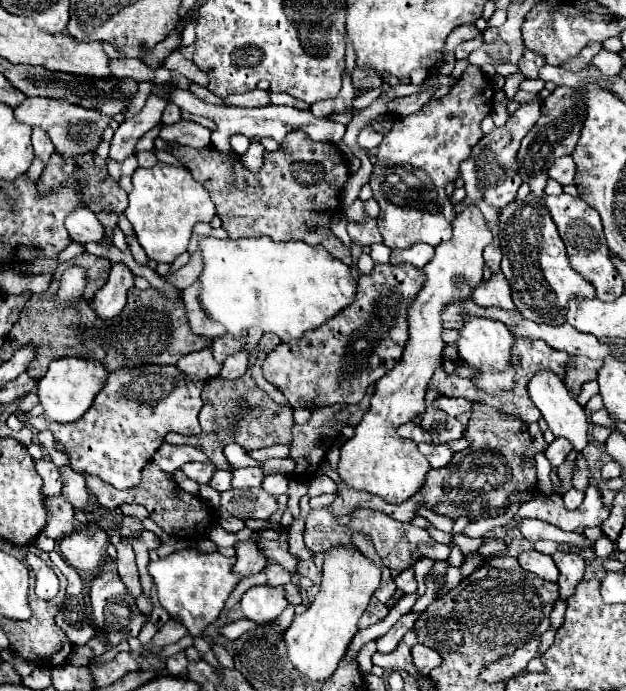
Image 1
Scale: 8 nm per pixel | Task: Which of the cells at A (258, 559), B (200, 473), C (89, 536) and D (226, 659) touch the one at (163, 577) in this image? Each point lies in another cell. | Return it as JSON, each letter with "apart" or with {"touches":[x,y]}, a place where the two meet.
{"A":{"touches":[236,572]},"B":"apart","C":"apart","D":{"touches":[216,657]}}

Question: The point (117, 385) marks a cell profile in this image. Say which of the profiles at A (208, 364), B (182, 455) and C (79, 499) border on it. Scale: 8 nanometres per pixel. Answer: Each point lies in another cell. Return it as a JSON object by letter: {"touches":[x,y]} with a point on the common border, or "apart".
{"A":{"touches":[186,377]},"B":{"touches":[157,450]},"C":{"touches":[75,470]}}

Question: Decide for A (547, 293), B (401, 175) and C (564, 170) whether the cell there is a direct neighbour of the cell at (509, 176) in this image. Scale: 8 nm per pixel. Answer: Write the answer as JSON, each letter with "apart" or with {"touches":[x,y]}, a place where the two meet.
{"A":{"touches":[498,233]},"B":{"touches":[469,155]},"C":"apart"}

